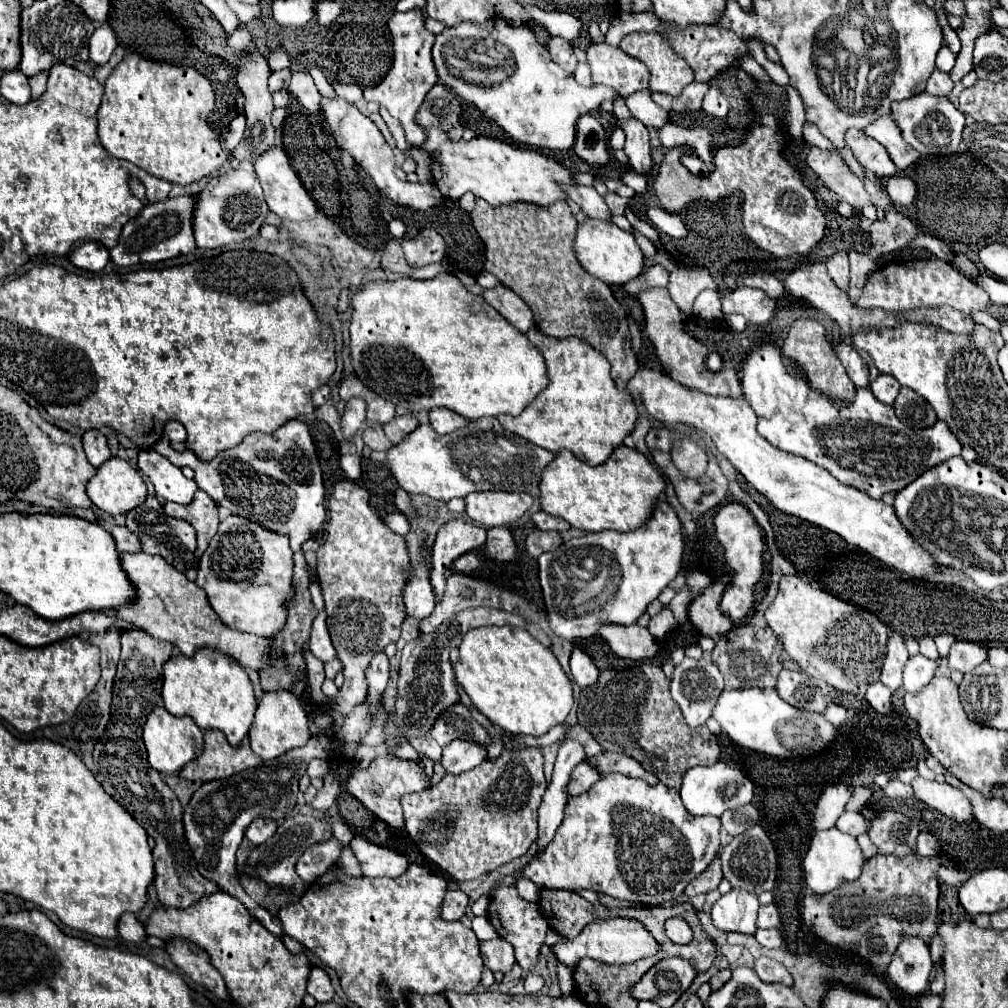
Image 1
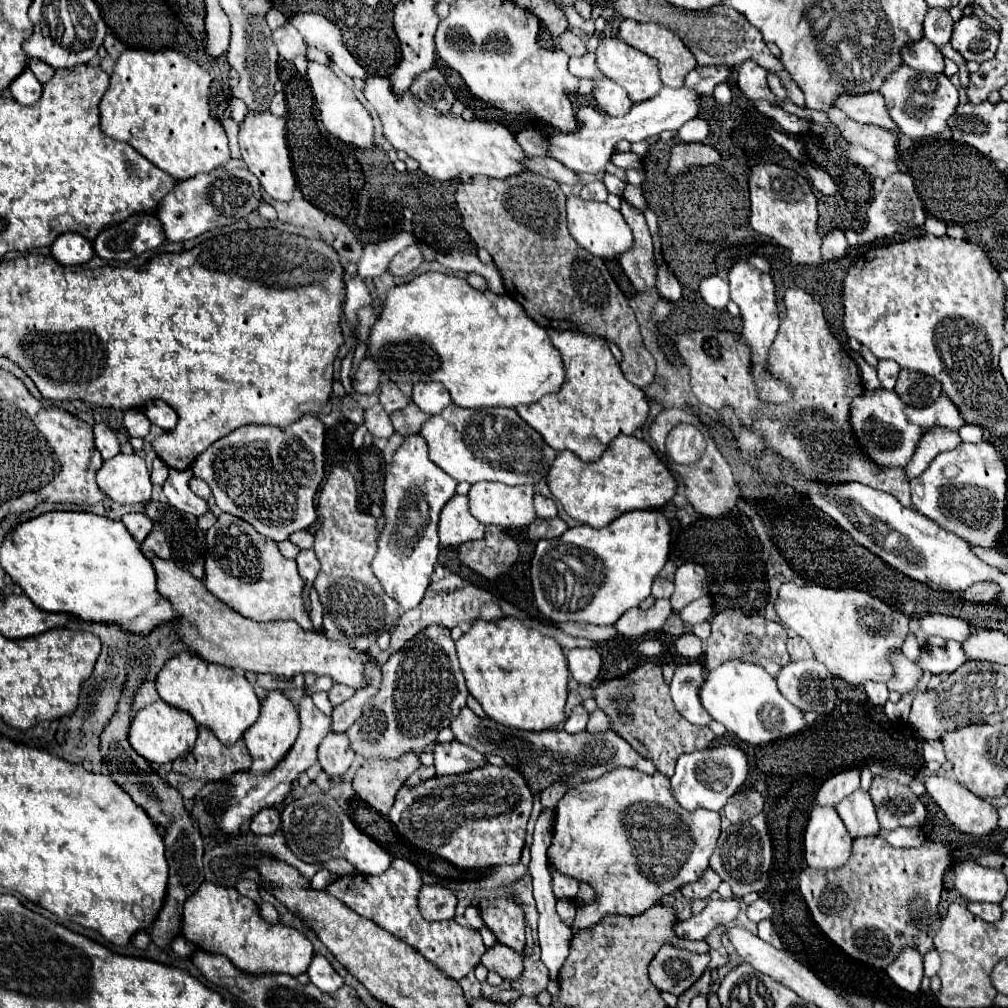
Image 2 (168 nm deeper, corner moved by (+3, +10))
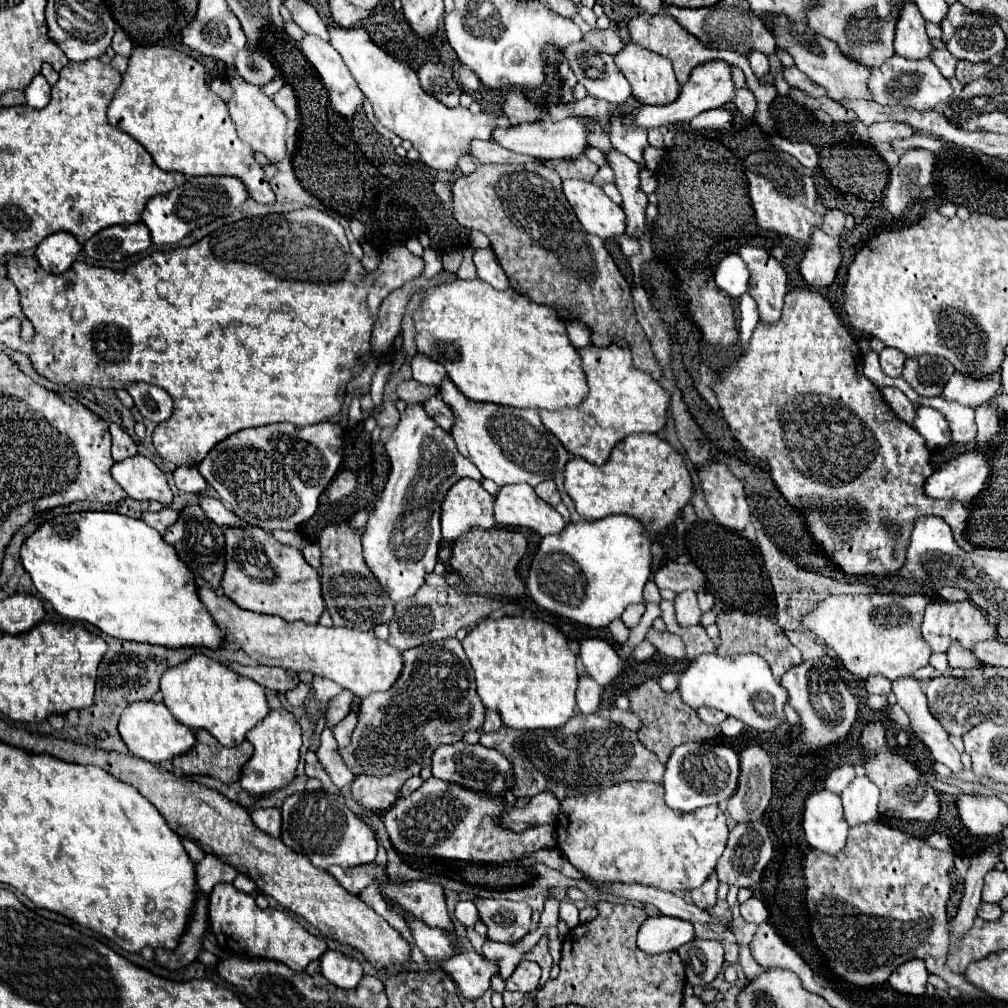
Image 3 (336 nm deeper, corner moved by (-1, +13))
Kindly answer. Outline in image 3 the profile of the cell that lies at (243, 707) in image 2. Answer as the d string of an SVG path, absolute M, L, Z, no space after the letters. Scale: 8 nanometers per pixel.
M195 654L189 662L165 670L161 678L161 694L163 702L181 724L187 728L205 728L229 748L239 746L245 740L245 734L269 714L265 692L257 682L241 678L205 654Z

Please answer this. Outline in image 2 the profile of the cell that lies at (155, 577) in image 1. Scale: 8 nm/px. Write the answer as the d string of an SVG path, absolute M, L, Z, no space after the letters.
M151 557L151 563L157 571L159 593L173 603L177 613L181 613L175 623L179 637L183 637L187 647L191 647L205 661L231 667L235 671L271 673L287 679L293 679L299 673L315 673L317 677L329 675L335 683L343 683L353 689L365 689L369 685L365 675L367 653L357 651L343 641L331 641L319 631L305 631L295 621L251 621L233 611L221 599L213 597L203 581L195 579L171 561Z

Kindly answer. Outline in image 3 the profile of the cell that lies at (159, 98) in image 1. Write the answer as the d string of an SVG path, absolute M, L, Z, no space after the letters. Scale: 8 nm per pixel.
M137 46L129 58L119 92L107 108L107 120L143 144L155 164L167 172L185 176L235 174L243 178L253 200L261 204L275 202L275 194L255 162L253 150L237 138L227 104L207 86L205 68L185 52L165 46Z

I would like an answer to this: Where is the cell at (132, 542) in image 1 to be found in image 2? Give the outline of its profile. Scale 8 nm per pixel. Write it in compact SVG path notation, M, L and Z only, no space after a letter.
M127 513L121 521L125 523L125 527L129 529L129 533L131 533L131 535L135 537L135 541L139 541L139 543L145 541L145 537L149 535L149 531L151 531L151 527L153 527L153 521L151 521L147 515L143 515L143 513Z

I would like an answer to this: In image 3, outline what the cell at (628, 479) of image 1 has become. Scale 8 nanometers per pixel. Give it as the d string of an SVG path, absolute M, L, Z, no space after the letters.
M633 434L623 438L603 466L595 466L579 456L571 458L565 466L563 486L583 518L599 520L611 514L627 514L643 522L651 534L671 526L693 494L683 456L655 434Z

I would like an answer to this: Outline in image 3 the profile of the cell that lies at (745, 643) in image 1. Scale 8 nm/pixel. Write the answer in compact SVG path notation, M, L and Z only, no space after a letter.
M731 608L731 610L725 610L717 616L717 626L719 626L719 638L721 638L721 644L717 646L719 656L735 656L735 654L745 654L745 652L759 654L761 658L767 660L767 664L771 666L773 676L777 680L781 680L781 676L791 666L801 662L801 652L789 642L789 638L781 630L781 626L767 616L747 614L737 608Z

